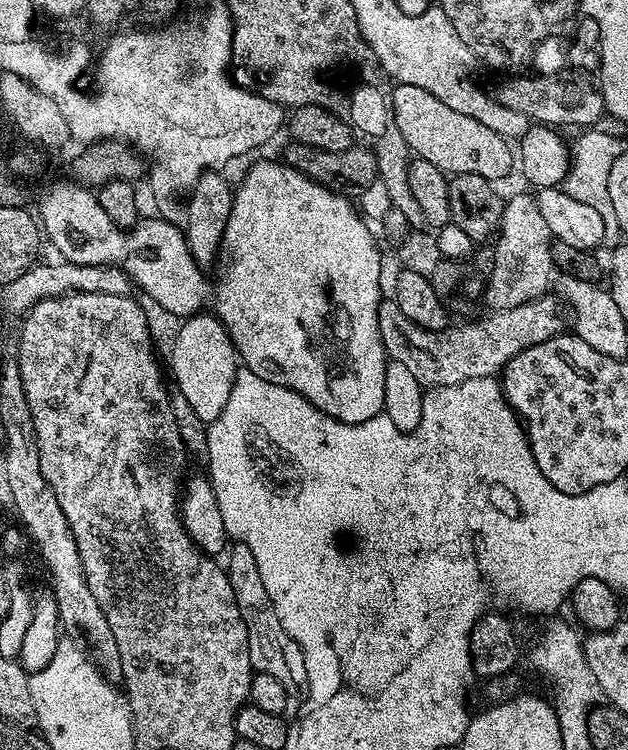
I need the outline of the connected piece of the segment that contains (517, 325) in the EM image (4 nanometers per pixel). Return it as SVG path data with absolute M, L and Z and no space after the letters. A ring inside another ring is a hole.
M545 294L537 300L526 302L514 308L489 311L489 316L481 318L477 324L460 322L460 325L443 328L441 332L431 332L419 328L402 310L398 310L395 299L384 298L378 310L380 340L389 360L402 362L418 378L420 387L427 390L454 386L470 378L496 376L504 365L522 350L538 346L565 331L566 308L555 295Z

